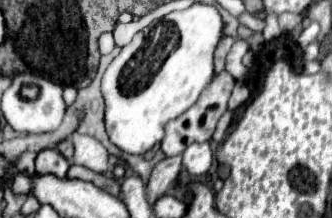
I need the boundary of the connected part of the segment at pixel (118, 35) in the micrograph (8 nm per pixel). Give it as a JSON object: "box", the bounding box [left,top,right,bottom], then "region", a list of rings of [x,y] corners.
{"box":[113,21,143,47],"region":[[[131,21],[131,23],[117,23],[117,25],[115,25],[115,29],[113,29],[115,43],[117,43],[119,47],[125,47],[125,45],[133,39],[133,35],[135,35],[139,29],[143,29],[139,21]]]}

